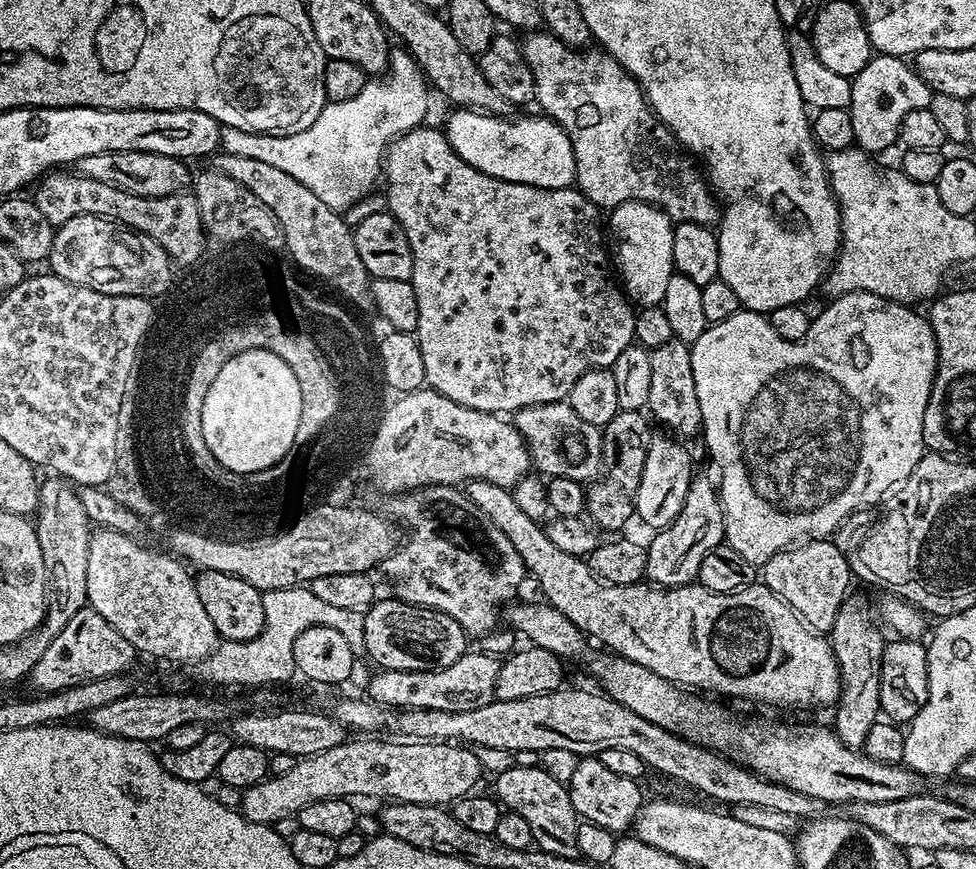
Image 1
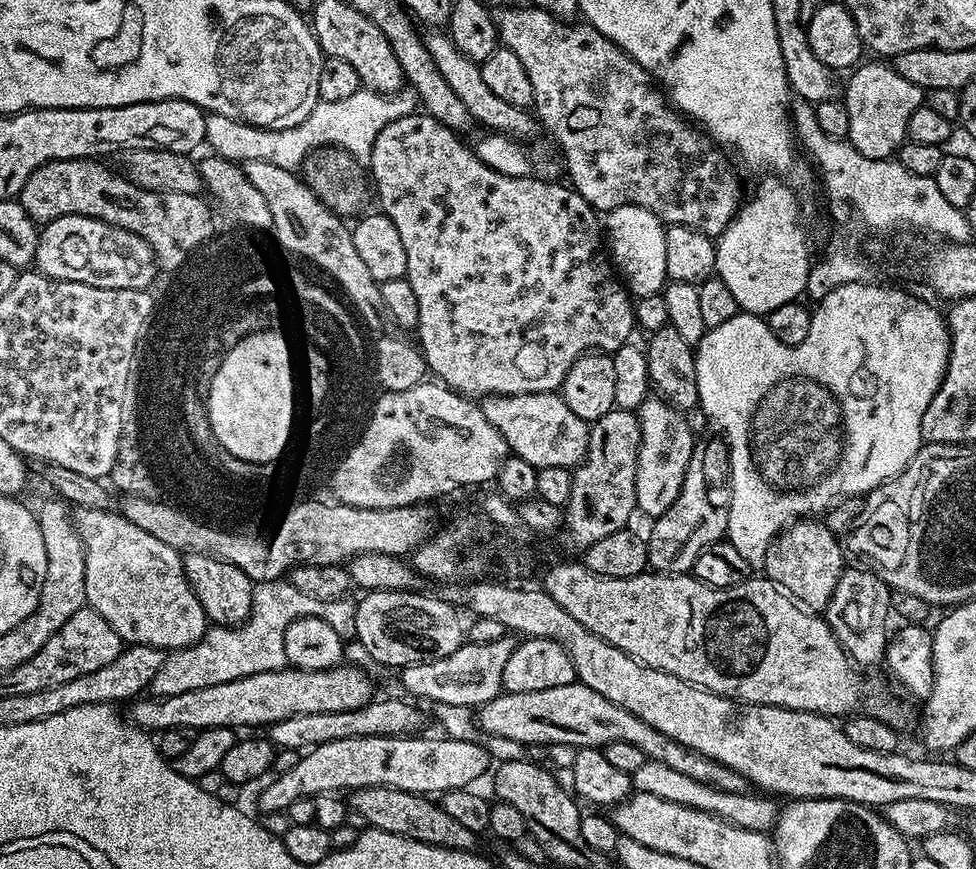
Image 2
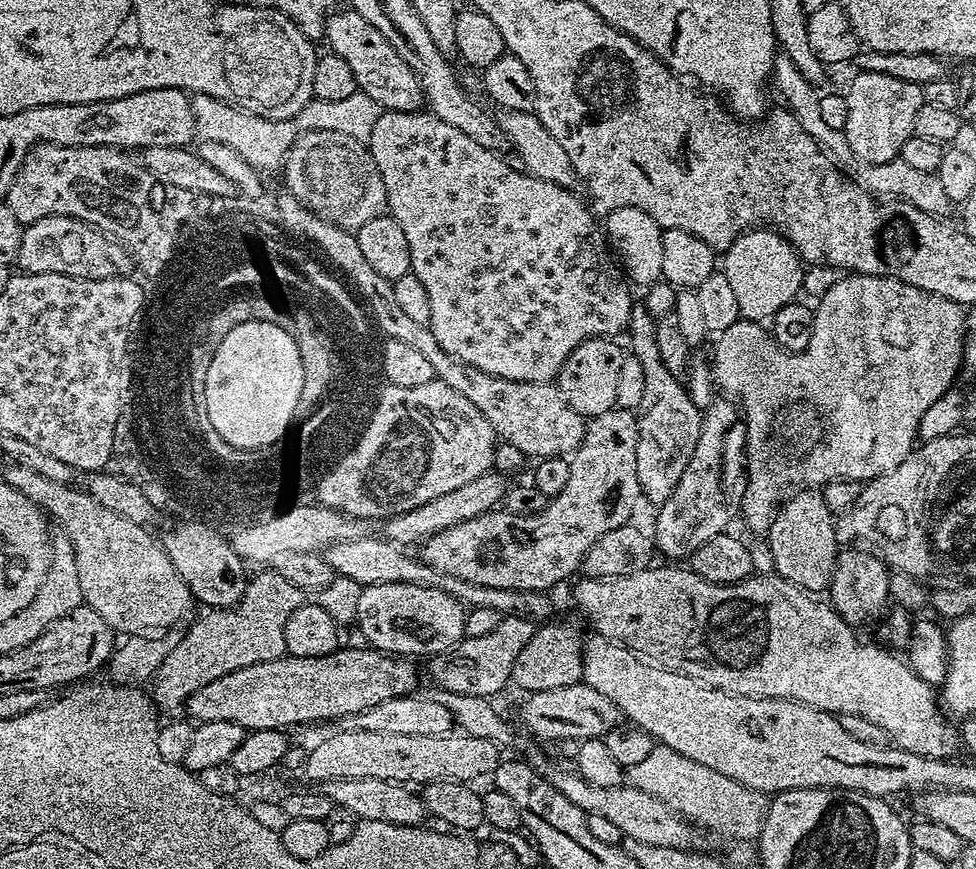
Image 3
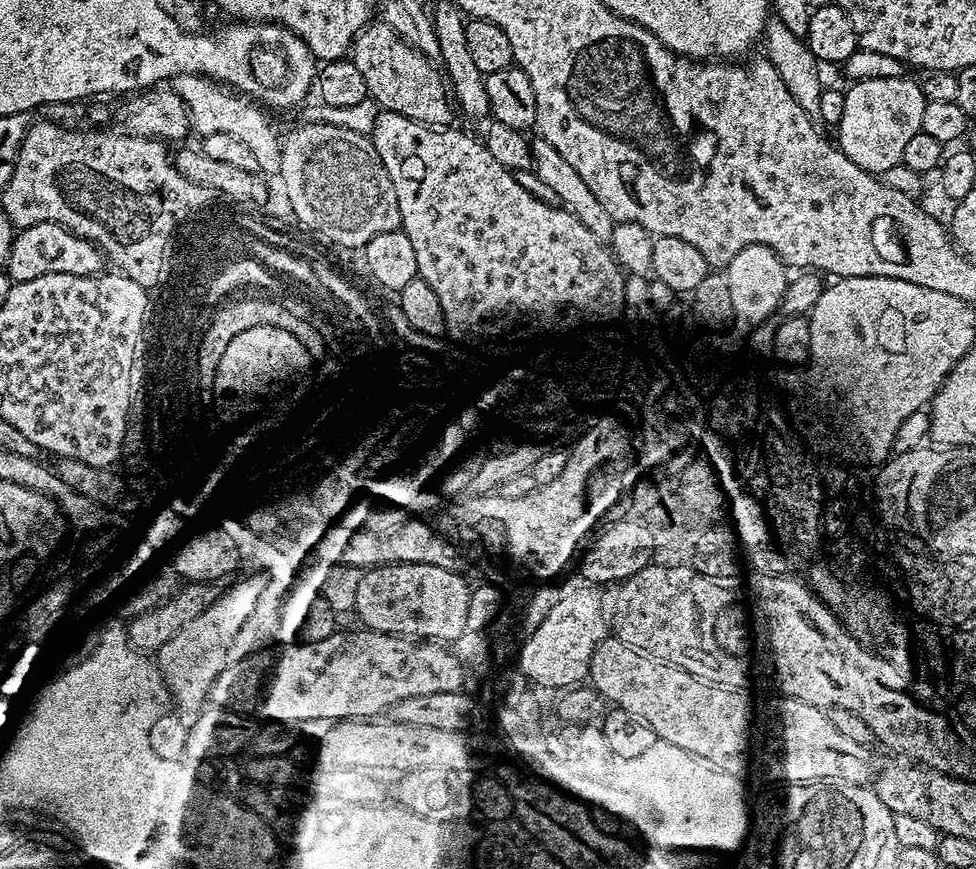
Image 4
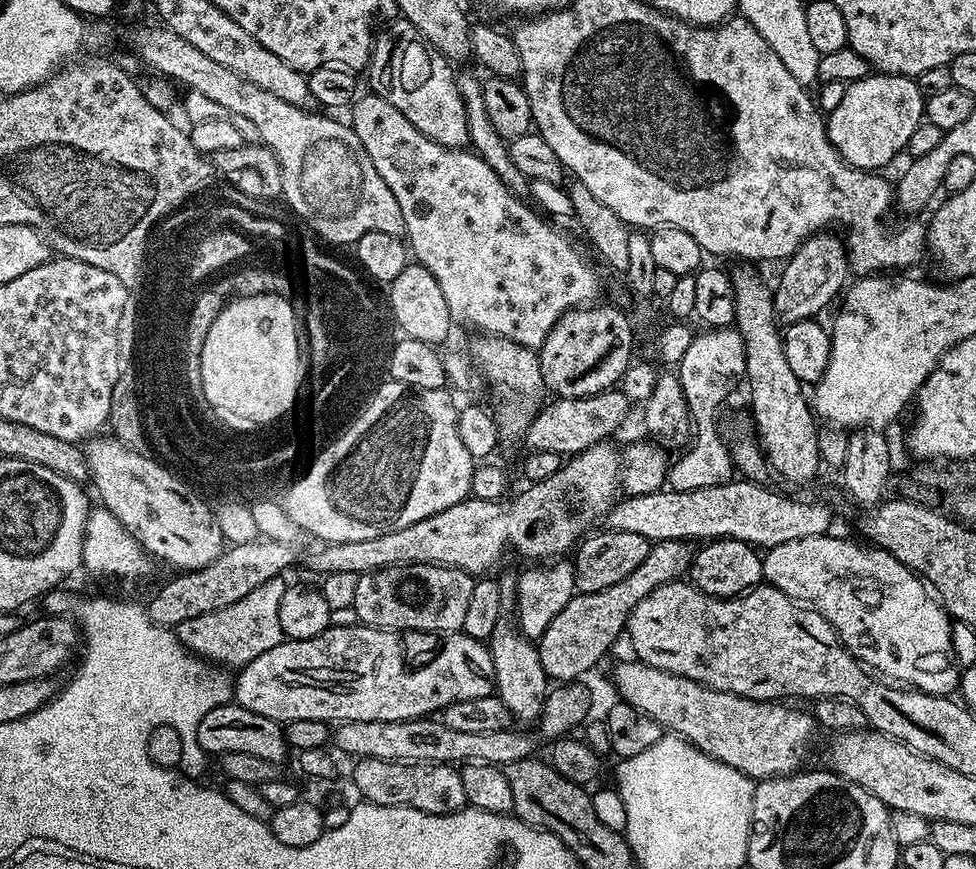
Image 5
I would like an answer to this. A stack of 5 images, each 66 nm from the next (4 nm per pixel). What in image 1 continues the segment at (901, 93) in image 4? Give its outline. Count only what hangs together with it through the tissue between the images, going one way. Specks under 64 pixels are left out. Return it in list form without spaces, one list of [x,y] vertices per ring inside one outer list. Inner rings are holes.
[[[873,55],[872,61],[864,67],[852,81],[852,121],[856,144],[869,154],[884,152],[897,143],[902,126],[902,118],[910,110],[927,108],[932,100],[931,90],[918,78],[915,67],[907,59],[899,56]]]

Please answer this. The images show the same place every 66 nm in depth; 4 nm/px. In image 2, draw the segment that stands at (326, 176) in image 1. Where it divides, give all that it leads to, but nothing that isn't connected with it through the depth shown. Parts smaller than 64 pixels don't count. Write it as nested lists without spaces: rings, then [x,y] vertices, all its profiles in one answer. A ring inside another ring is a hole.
[[[408,86],[391,94],[361,90],[350,94],[350,98],[345,98],[343,102],[320,100],[308,116],[289,128],[255,128],[253,124],[212,114],[208,116],[204,138],[215,155],[227,160],[274,162],[274,166],[296,170],[317,148],[344,148],[354,157],[371,157],[374,142],[385,126],[403,116],[413,115],[417,108],[417,95]]]

